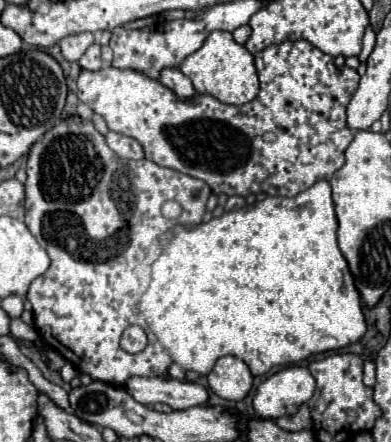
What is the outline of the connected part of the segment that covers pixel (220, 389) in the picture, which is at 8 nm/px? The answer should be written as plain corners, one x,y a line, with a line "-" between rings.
221,356
207,380
209,388
223,400
243,400
253,384
249,366
235,356

